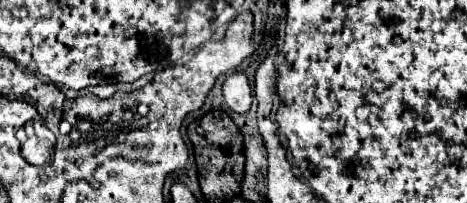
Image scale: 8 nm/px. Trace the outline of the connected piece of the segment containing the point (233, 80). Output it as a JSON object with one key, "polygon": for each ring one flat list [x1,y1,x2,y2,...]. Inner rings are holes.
{"polygon":[[236,71,228,75,222,89,224,89,224,101,234,113,246,113,250,109,252,93,250,93,250,85,244,73]]}

